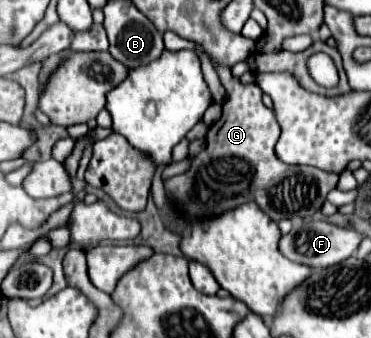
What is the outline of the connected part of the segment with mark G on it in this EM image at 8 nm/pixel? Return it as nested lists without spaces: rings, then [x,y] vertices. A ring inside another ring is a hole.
[[[216,68],[216,72],[226,88],[222,118],[208,128],[206,148],[194,156],[192,168],[186,174],[164,180],[168,204],[178,214],[184,214],[188,226],[194,220],[216,218],[244,202],[258,202],[260,210],[274,222],[294,218],[294,212],[298,218],[314,216],[322,208],[326,194],[336,188],[338,176],[312,166],[288,166],[278,160],[274,144],[280,130],[274,112],[262,102],[260,86],[242,86],[228,68]]]

